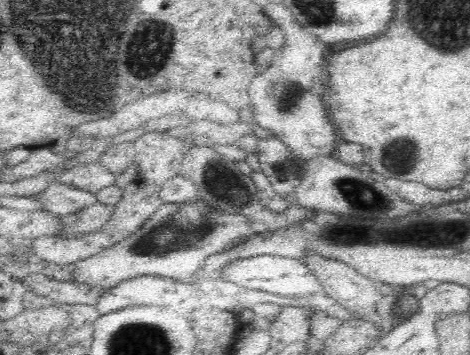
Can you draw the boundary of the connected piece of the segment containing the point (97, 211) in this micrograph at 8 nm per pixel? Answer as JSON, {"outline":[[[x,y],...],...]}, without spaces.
{"outline":[[[95,203],[69,213],[63,217],[63,232],[60,237],[79,238],[85,234],[100,231],[111,219],[115,206]]]}

